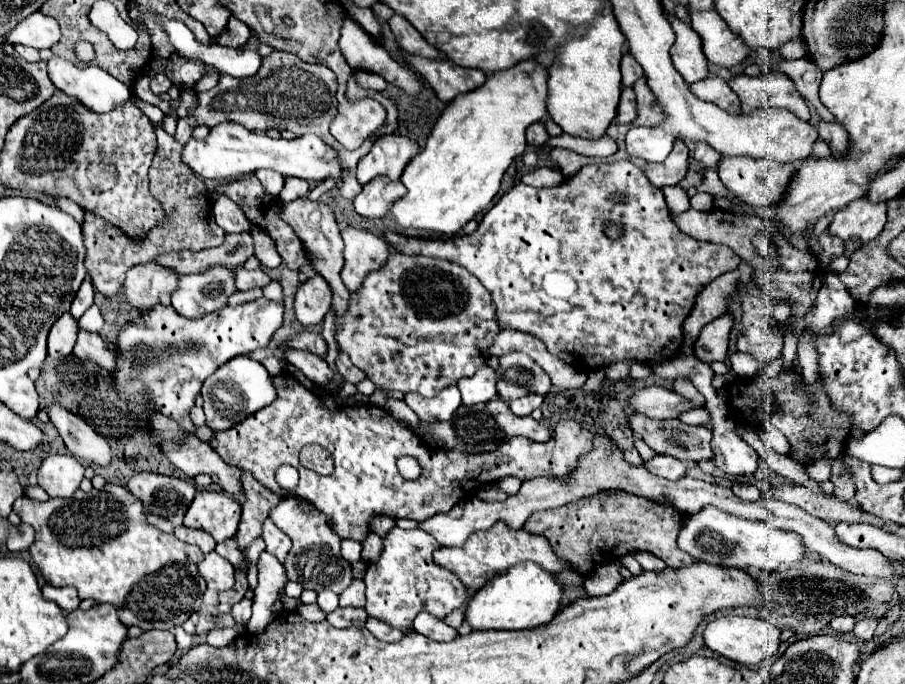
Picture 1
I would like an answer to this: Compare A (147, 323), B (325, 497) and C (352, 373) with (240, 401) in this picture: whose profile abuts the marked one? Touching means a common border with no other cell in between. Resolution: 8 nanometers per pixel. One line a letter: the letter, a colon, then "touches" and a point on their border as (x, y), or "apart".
A: touches (219, 367)
B: touches (256, 411)
C: apart

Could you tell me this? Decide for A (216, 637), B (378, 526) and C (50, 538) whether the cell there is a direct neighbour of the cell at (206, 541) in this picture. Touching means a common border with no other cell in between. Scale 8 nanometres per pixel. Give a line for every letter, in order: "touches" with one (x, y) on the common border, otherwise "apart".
A: apart
B: apart
C: touches (188, 543)

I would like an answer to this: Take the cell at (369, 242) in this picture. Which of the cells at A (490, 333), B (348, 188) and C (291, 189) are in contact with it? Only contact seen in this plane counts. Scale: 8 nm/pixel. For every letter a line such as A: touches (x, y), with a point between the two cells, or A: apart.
A: touches (368, 273)
B: apart
C: apart

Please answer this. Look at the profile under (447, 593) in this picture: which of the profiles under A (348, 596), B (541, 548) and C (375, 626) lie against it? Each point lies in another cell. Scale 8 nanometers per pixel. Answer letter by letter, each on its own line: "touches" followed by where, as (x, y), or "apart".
A: touches (364, 592)
B: touches (447, 569)
C: touches (387, 623)

